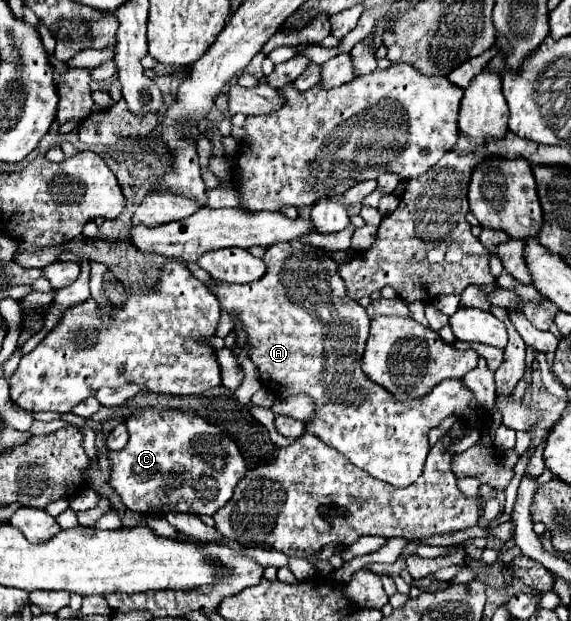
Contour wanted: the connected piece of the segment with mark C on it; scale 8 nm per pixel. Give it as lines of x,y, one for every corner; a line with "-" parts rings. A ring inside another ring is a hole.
140,411
138,417
132,417
126,421
130,441
124,451
110,451
110,463
112,463
112,481
110,485
118,491
122,497
122,503
136,513
152,513
152,515
164,515
168,511
178,513
190,513
190,515
214,515
218,513
228,499
232,497
232,491
236,483
244,477
246,463
240,455
240,449
236,443
232,443
230,437
220,435
220,429
206,419
192,415
192,413
180,413
180,411

